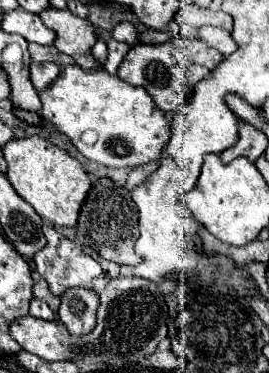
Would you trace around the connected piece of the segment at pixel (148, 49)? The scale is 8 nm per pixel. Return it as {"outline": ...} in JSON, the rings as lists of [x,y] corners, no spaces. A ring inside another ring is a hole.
{"outline":[[[169,41],[163,45],[139,43],[129,49],[127,57],[119,67],[117,77],[121,77],[129,85],[145,87],[153,97],[153,101],[157,103],[157,107],[163,113],[167,113],[167,111],[175,111],[189,93],[187,67],[189,67],[189,57],[185,47],[181,51],[181,43],[175,43],[175,41]]]}

